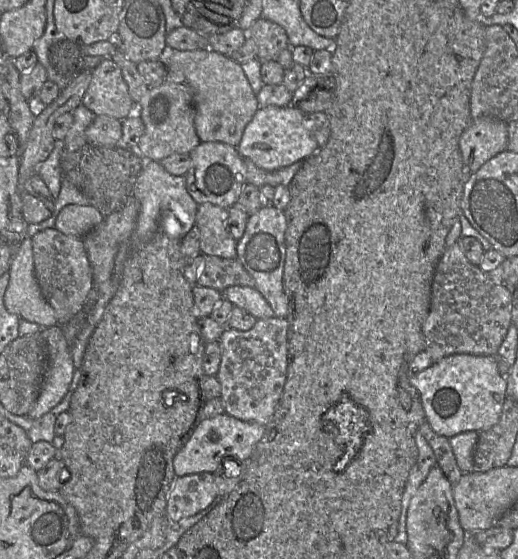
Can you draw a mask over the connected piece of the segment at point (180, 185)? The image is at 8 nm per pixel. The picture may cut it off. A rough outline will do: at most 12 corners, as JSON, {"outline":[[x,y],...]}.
{"outline":[[144,160],[131,255],[158,232],[182,240],[199,205],[185,176]]}

